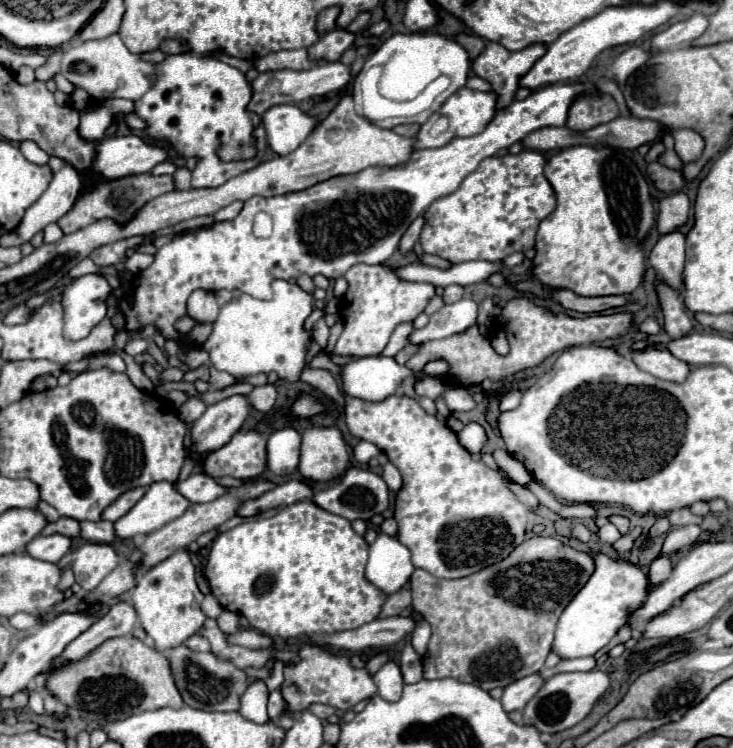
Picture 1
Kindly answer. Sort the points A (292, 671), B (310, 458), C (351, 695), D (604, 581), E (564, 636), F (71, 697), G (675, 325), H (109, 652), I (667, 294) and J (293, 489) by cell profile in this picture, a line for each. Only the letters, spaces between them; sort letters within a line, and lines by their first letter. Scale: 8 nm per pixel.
A C
B
D E
F H
G I
J

